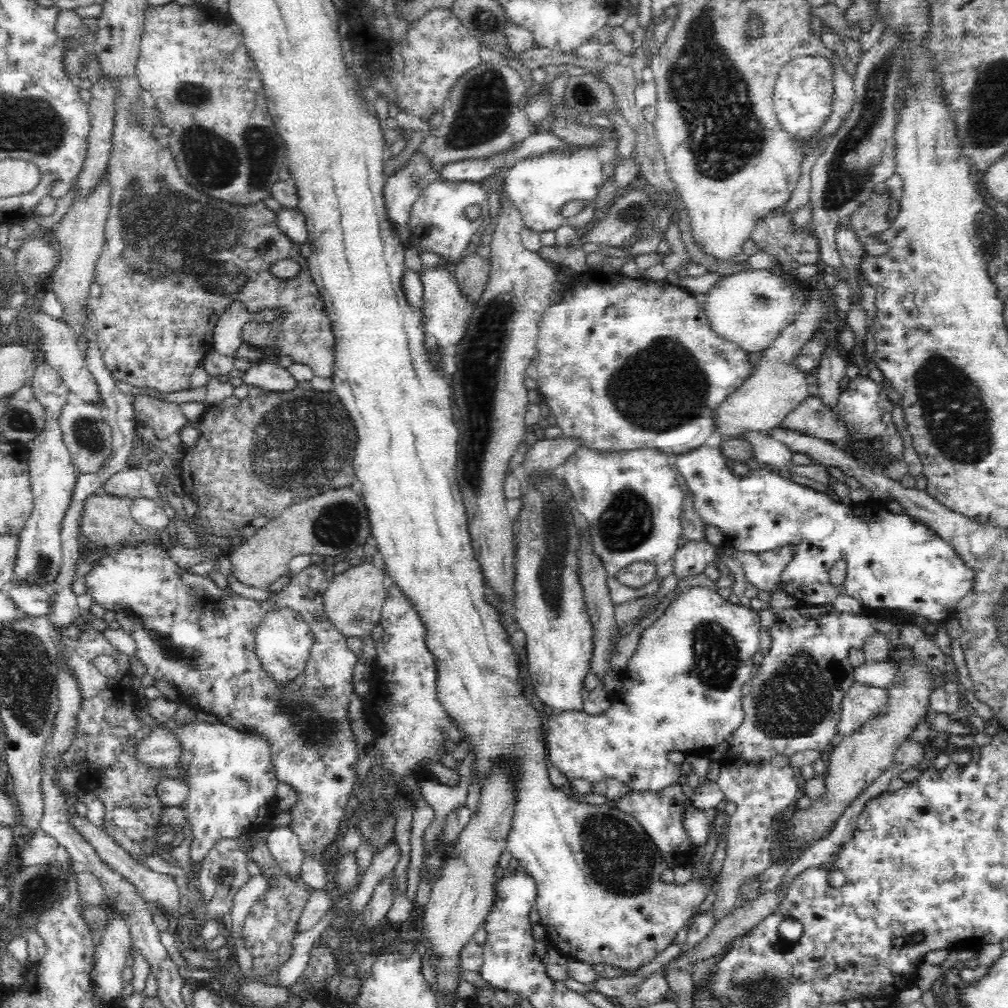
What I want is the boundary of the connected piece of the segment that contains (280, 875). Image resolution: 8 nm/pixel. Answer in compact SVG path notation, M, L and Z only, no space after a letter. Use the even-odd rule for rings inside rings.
M254 840L250 858L260 866L267 881L270 877L278 879L276 882L277 890L264 894L250 908L250 912L244 920L241 936L244 946L252 956L252 978L262 984L268 984L272 972L276 972L292 956L292 940L298 934L296 925L313 890L302 879L290 879L288 874L276 865L267 847L264 847L264 843Z

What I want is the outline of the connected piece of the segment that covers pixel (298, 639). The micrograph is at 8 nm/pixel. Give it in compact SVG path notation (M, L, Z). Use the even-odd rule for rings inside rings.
M278 610L272 612L262 620L256 634L256 655L268 673L274 675L276 681L287 683L299 672L302 672L307 652L311 645L311 634L307 624L291 610Z

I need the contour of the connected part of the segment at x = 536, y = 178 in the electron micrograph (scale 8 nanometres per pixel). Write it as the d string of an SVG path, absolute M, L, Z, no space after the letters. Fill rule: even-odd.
M578 146L574 152L564 152L564 154L552 152L544 156L526 158L506 170L500 192L518 211L526 228L542 233L570 225L578 232L582 232L598 217L592 202L604 188L603 166L604 163L598 157L597 148L579 148ZM568 202L582 202L584 210L580 210L575 216L562 216L562 208Z

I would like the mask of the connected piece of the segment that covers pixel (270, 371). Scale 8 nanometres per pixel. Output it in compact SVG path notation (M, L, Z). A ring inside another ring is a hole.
M260 360L249 370L248 373L244 372L242 374L242 382L248 386L260 387L268 393L286 392L296 387L298 383L292 374L290 374L290 369L265 366Z

